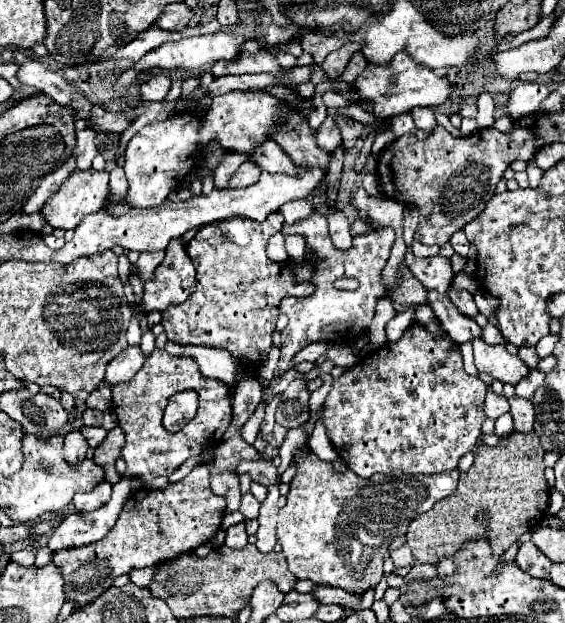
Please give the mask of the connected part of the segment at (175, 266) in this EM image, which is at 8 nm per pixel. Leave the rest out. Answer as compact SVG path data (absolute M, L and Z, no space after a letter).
M181 238L171 242L165 250L165 260L155 268L153 278L145 282L141 306L145 312L159 310L167 306L179 306L195 290L195 266L187 258L187 250Z

